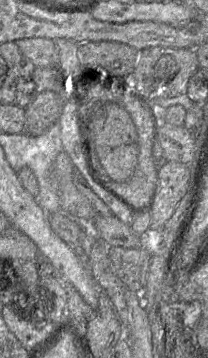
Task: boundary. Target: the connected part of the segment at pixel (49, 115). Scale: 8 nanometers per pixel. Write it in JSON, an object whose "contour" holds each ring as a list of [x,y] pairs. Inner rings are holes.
{"contour":[[[53,91],[38,92],[35,98],[24,108],[25,130],[30,136],[40,136],[58,120],[66,103]]]}

